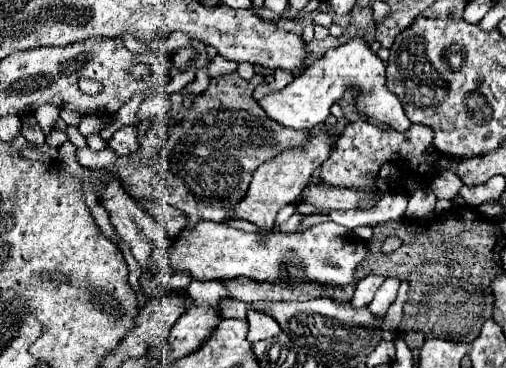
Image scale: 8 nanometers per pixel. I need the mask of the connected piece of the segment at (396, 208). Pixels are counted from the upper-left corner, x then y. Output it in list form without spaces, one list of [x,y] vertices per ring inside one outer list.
[[[384,194],[376,206],[368,210],[340,210],[340,212],[330,212],[328,218],[348,230],[356,226],[376,226],[388,220],[400,220],[404,216],[408,198],[404,194]]]

